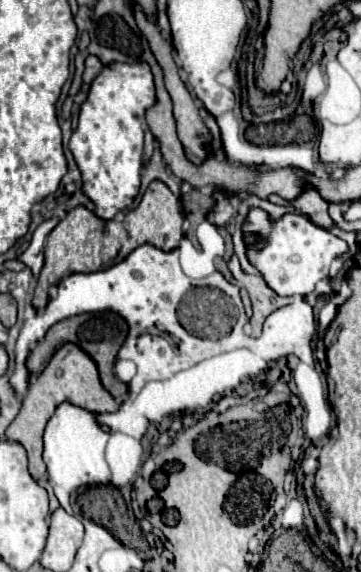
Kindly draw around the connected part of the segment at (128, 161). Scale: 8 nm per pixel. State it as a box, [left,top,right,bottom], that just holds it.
[70,63,154,219]

